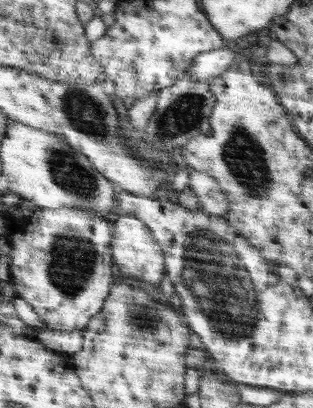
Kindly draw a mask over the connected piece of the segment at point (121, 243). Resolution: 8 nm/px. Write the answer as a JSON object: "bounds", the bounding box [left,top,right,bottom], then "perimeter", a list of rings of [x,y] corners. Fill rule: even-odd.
{"bounds":[111,214,164,286],"perimeter":[[[119,214],[112,219],[111,250],[113,260],[117,264],[119,278],[139,282],[145,286],[159,286],[164,276],[164,254],[157,241],[153,238],[152,230],[133,215]]]}

